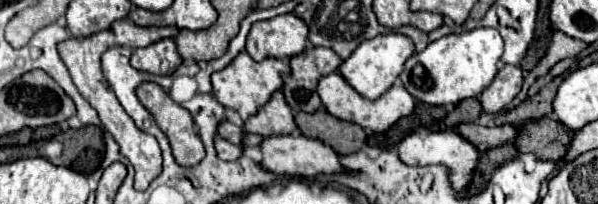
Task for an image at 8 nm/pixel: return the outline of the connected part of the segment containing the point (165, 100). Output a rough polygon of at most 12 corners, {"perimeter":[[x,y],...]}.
{"perimeter":[[154,82],[138,98],[168,136],[180,166],[198,164],[204,146],[192,114]]}

